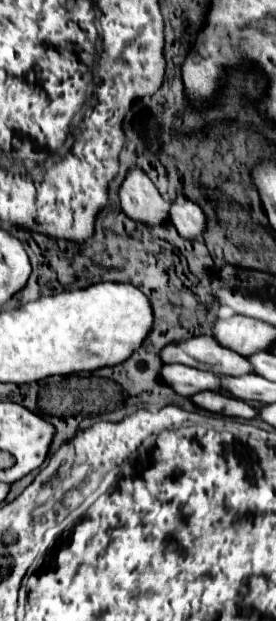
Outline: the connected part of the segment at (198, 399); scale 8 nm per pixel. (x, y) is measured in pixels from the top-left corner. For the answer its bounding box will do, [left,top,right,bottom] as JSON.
[192,392,258,420]

